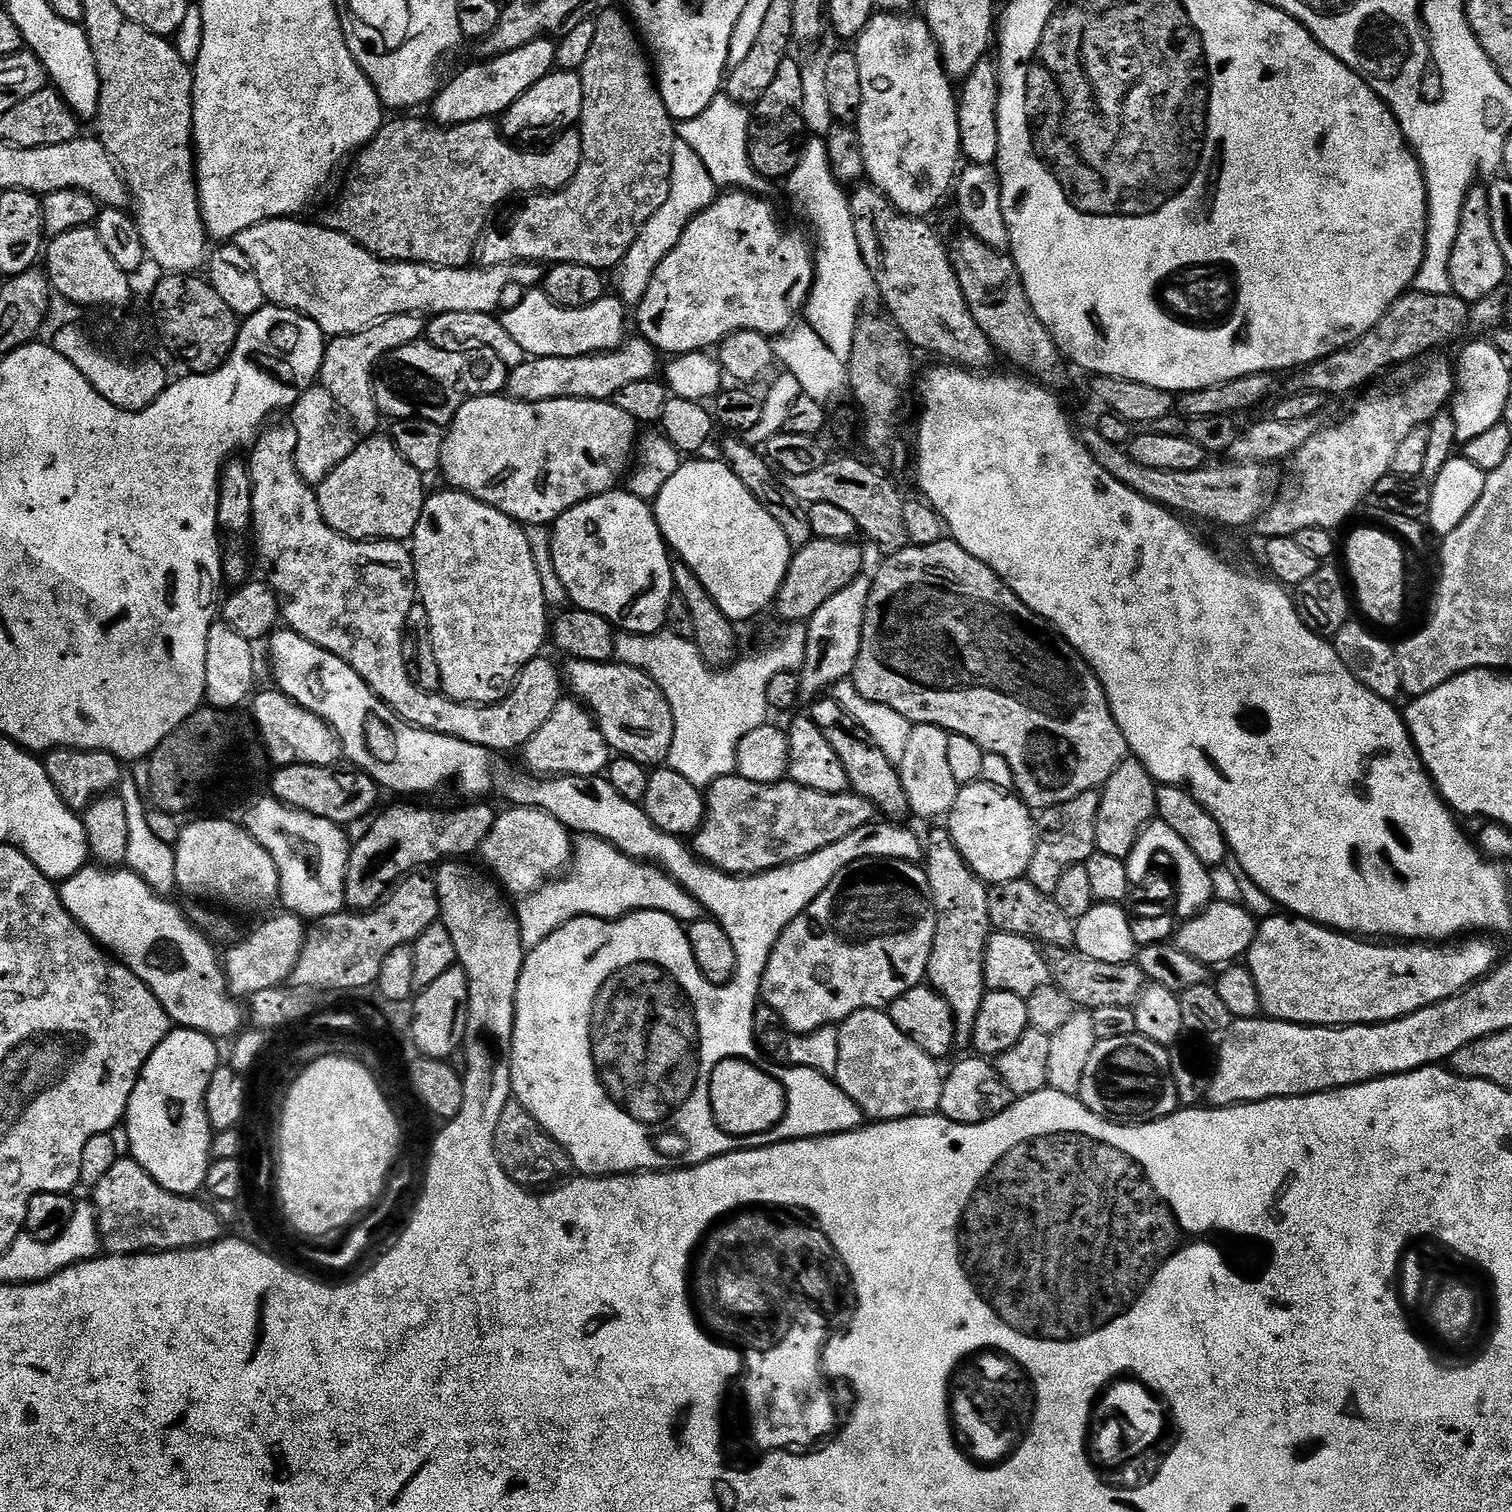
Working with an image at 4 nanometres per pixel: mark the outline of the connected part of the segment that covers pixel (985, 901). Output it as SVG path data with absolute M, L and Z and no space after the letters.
M941 830L934 833L926 848L932 851L926 871L938 913L926 980L950 1002L956 1018L956 1039L961 1045L968 1046L972 1043L972 1031L986 995L984 955L988 949L988 937L994 931L990 918L990 888L968 864L951 832Z

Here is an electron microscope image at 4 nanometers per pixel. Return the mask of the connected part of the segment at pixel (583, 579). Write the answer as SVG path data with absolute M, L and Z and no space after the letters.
M630 490L620 491L591 496L554 521L551 531L552 544L556 547L555 567L564 581L564 587L571 590L570 600L576 608L584 608L613 622L621 620L632 634L655 634L667 625L664 623L668 620L668 607L677 591L677 573L672 572L672 560L668 557L670 545L664 539L653 505Z

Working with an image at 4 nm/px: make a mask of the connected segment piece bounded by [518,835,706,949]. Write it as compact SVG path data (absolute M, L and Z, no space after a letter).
M585 835L575 845L574 859L566 874L523 897L518 904L520 933L529 949L538 946L554 930L566 926L579 916L597 916L603 920L618 920L632 912L666 912L681 922L701 919L706 908L699 897L686 889L664 870L652 862L628 856L611 840Z

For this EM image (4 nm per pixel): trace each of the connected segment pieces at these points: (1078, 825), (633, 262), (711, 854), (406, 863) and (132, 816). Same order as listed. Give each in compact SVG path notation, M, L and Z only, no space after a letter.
M1099 791L1078 794L1078 798L1070 798L1070 802L1055 804L1042 816L1042 828L1048 833L1041 835L1036 842L1036 853L1028 867L1026 879L1031 884L1043 888L1045 892L1055 893L1058 881L1071 864L1083 864L1098 850L1096 846L1096 823L1100 810Z
M677 143L674 150L670 198L666 198L666 202L662 202L661 208L655 212L654 218L650 218L650 222L642 226L638 238L634 238L634 246L626 250L622 262L614 269L617 288L615 291L625 305L639 306L666 254L670 254L670 250L678 246L686 226L690 226L690 222L698 213L705 212L714 203L717 195L717 184L702 158L689 144Z
M739 774L718 778L710 786L706 796L706 815L700 831L695 833L694 848L705 861L735 876L758 876L806 858L834 842L854 834L874 819L874 805L867 797L855 790L846 792L823 792L785 778L773 784L759 784Z
M472 802L461 808L427 808L424 804L396 804L388 808L380 817L371 821L368 833L360 841L351 845L348 853L348 873L346 874L347 907L352 910L371 910L400 883L406 876L413 875L423 864L439 865L453 858L468 858L472 851L479 849L484 839L494 830L494 822L498 815L488 802Z
M128 778L121 779L118 785L118 794L123 800L126 802L126 816L129 819L129 831L130 831L130 839L129 839L129 849L127 851L127 865L133 870L139 873L141 877L156 892L159 892L161 895L167 895L171 893L171 889L175 889L176 883L176 875L178 873L177 868L177 857L175 852L176 838L180 834L180 830L182 827L181 821L179 820L173 813L166 812L163 810L152 810L152 813L148 814L148 808L146 806L146 802L144 800L144 796L142 794L142 790L144 791L143 785L135 784L134 781L128 780Z

